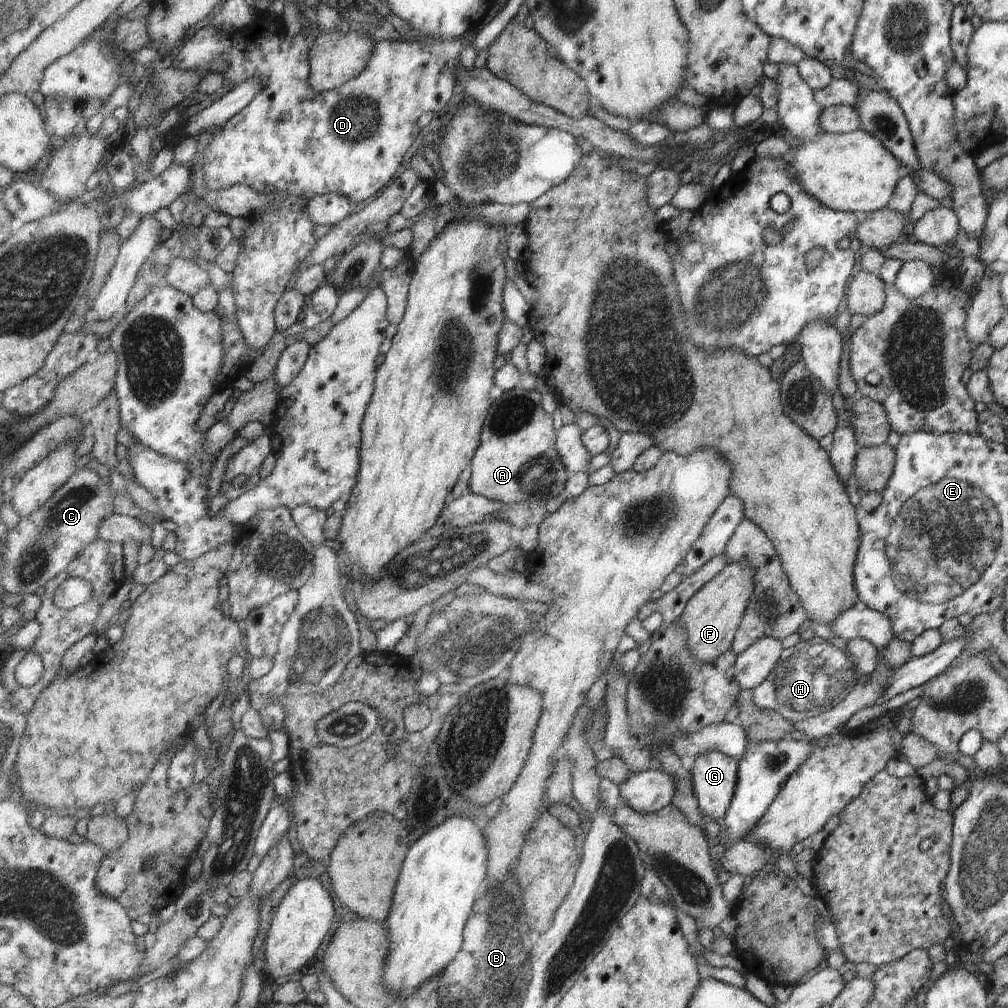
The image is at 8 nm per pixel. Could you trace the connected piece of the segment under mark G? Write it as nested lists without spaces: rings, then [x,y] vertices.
[[[715,750],[705,752],[705,754],[695,756],[690,773],[693,779],[693,796],[697,800],[697,806],[702,814],[714,818],[719,824],[733,796],[733,788],[737,779],[736,761]]]

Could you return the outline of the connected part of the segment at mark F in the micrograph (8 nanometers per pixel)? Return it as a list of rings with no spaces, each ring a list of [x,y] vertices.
[[[728,560],[723,570],[695,591],[677,622],[687,630],[687,646],[699,664],[709,664],[730,649],[741,616],[744,616],[745,606],[748,606],[749,596],[754,590],[753,570],[747,564]]]

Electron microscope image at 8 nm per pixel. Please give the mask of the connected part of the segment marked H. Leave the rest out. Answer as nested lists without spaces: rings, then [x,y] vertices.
[[[833,637],[829,641],[815,640],[811,643],[799,641],[794,646],[781,650],[781,654],[791,654],[786,665],[774,666],[767,678],[751,691],[751,700],[761,710],[778,712],[791,722],[803,720],[809,713],[823,706],[826,699],[838,702],[858,685],[861,674],[848,658],[844,639]]]

